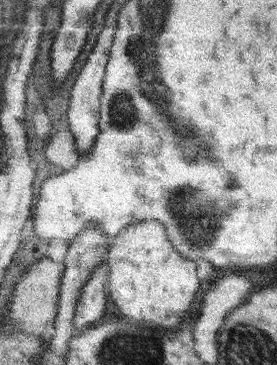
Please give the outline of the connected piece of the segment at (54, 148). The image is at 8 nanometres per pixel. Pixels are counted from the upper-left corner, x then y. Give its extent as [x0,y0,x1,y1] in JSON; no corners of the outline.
[46,115,82,172]

